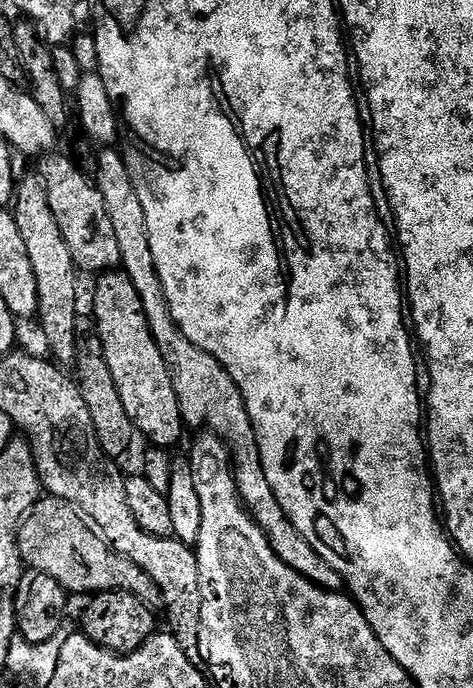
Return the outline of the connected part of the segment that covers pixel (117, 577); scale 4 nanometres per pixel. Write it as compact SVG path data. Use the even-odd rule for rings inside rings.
M45 495L39 499L25 517L17 534L20 559L33 569L33 573L49 575L60 583L68 594L88 592L128 592L149 606L161 603L160 587L143 572L137 564L130 562L100 537L99 532L88 523L76 505L57 496Z

